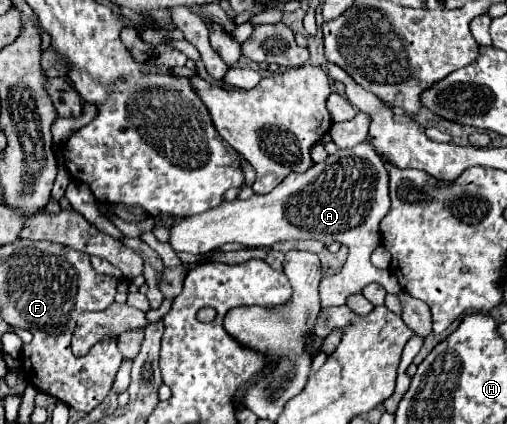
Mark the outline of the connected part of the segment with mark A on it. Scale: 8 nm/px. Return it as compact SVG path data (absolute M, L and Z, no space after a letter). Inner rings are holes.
M369 142L339 150L325 162L313 164L303 174L289 174L265 196L223 202L197 216L183 218L171 228L169 244L175 252L207 254L227 242L243 246L273 246L281 240L337 240L349 246L349 262L341 274L323 278L321 306L345 306L351 294L361 294L371 282L381 284L389 294L401 294L397 278L389 270L377 270L369 256L381 244L379 222L389 214L389 172Z

